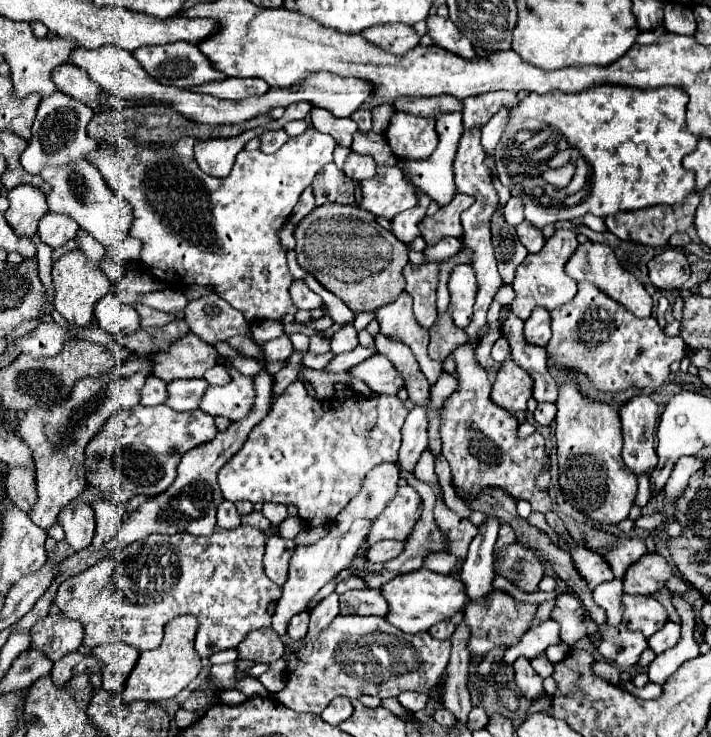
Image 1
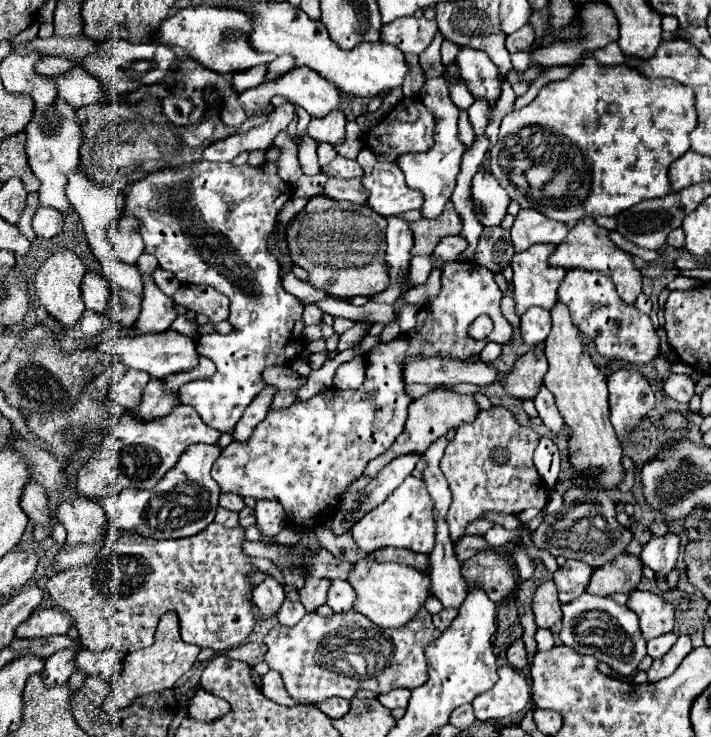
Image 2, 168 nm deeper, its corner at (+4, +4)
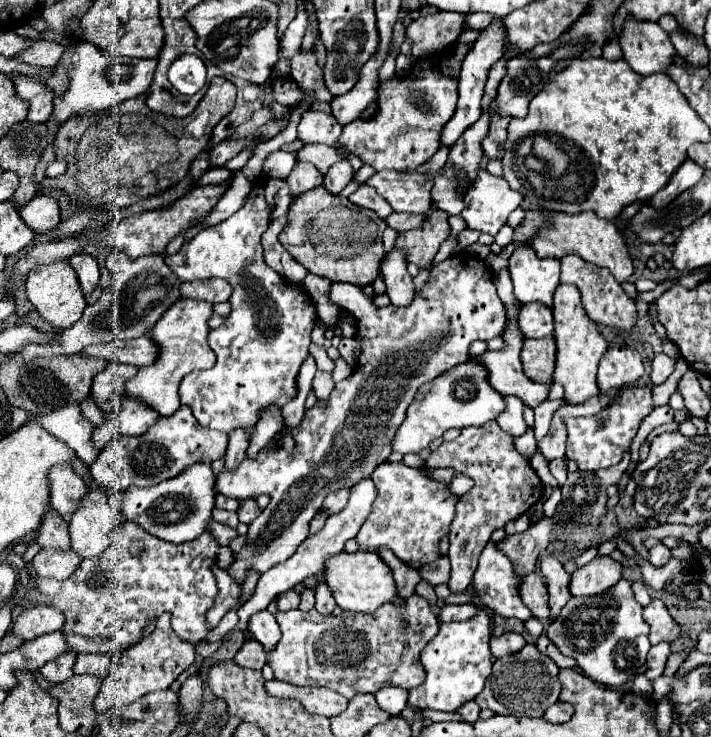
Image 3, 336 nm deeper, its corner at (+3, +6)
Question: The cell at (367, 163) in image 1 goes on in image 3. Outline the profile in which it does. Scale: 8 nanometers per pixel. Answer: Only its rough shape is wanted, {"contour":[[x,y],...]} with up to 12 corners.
{"contour":[[337,161],[325,175],[325,189],[337,195],[353,179],[349,161]]}

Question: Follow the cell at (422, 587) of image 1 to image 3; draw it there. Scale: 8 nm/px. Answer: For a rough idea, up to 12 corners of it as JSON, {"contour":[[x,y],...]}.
{"contour":[[375,551],[335,555],[325,583],[345,611],[373,613],[399,597]]}

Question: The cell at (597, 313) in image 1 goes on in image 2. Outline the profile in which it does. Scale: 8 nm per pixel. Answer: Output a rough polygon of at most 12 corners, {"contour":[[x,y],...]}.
{"contour":[[566,269],[558,301],[602,357],[660,355],[650,317],[604,273]]}

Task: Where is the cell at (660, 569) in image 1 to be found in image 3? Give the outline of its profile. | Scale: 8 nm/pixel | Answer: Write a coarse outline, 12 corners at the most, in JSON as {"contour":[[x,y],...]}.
{"contour":[[595,557],[577,569],[571,595],[599,595],[623,577],[623,565]]}

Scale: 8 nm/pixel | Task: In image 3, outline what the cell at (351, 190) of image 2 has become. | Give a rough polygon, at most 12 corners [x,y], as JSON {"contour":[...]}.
{"contour":[[369,185],[349,195],[355,205],[387,219],[393,209]]}

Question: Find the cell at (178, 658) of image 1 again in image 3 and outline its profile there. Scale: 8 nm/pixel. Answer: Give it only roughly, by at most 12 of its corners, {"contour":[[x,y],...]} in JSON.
{"contour":[[157,617],[151,635],[113,657],[95,711],[167,689],[195,647]]}

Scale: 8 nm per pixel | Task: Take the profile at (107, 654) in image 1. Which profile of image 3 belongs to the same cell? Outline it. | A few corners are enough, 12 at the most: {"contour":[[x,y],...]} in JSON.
{"contour":[[79,653],[73,673],[105,679],[113,653]]}

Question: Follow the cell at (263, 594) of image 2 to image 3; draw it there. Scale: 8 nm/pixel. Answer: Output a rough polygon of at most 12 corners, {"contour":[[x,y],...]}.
{"contour":[[267,609],[249,619],[249,633],[271,651],[281,639]]}

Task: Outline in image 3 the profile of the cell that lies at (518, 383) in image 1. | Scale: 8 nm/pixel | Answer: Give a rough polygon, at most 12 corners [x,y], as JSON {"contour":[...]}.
{"contour":[[525,339],[523,373],[549,383],[555,367],[555,339]]}

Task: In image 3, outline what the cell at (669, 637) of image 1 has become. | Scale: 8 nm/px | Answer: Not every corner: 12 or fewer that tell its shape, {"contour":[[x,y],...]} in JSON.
{"contour":[[657,643],[647,655],[647,679],[663,675],[669,643]]}

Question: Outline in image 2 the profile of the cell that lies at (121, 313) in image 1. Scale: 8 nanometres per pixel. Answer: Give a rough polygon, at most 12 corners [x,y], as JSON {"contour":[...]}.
{"contour":[[92,271],[82,279],[86,309],[108,311],[110,285]]}

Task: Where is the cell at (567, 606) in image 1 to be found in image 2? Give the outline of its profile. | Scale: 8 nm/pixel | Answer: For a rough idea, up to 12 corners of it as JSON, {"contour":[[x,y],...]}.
{"contour":[[544,581],[532,599],[536,625],[550,629],[562,611],[554,581]]}

